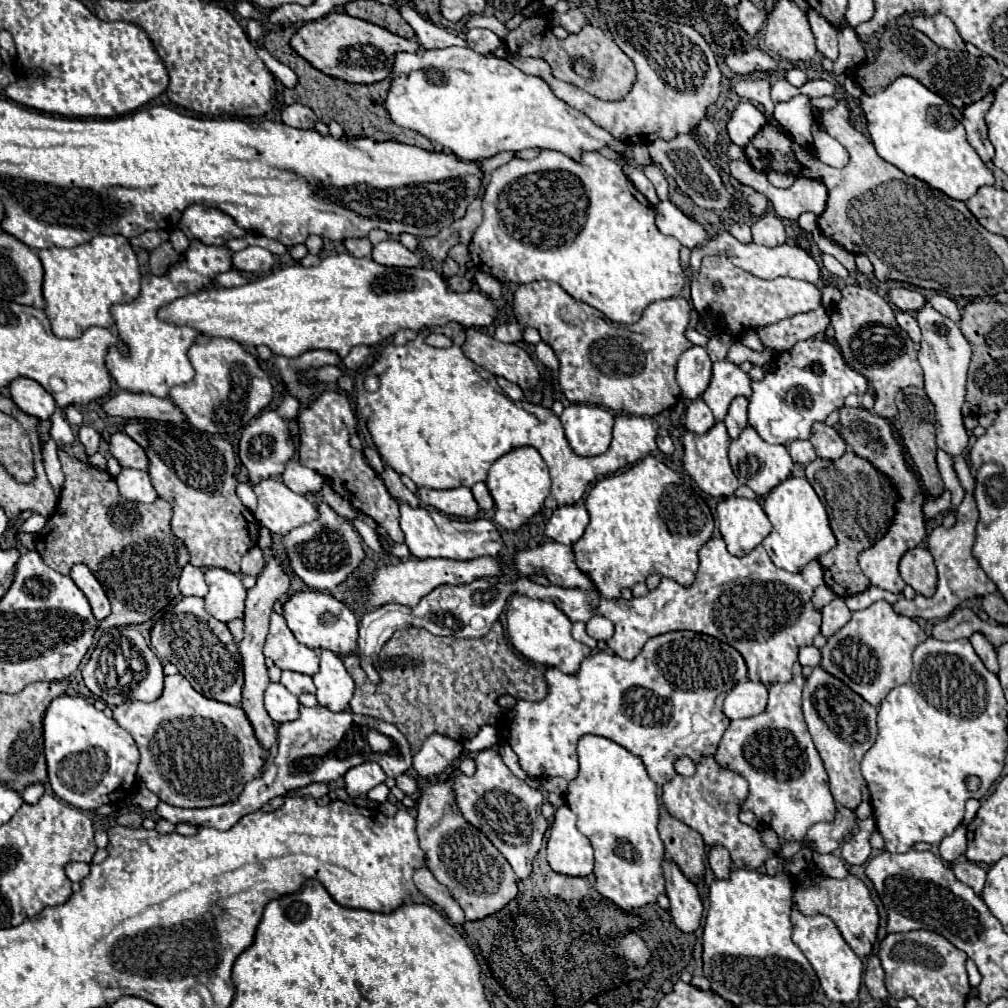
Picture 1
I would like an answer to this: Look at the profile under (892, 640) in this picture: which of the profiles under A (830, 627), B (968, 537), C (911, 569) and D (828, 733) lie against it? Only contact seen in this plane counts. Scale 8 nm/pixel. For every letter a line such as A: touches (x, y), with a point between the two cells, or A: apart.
A: touches (841, 627)
B: touches (899, 614)
C: apart
D: touches (848, 686)

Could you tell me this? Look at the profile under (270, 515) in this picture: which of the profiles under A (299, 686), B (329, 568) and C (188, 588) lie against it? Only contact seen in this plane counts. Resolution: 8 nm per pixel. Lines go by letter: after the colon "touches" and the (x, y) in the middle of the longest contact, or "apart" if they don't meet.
A: apart
B: touches (306, 523)
C: apart

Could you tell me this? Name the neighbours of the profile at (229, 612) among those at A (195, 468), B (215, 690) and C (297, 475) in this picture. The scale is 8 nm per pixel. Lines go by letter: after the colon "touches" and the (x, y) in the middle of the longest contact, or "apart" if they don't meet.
A: touches (224, 569)
B: touches (211, 615)
C: apart

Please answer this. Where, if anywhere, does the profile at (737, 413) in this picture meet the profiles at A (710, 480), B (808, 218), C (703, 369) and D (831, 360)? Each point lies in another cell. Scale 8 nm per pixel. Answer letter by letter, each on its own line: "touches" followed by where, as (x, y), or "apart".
A: touches (726, 429)
B: apart
C: apart
D: touches (747, 412)

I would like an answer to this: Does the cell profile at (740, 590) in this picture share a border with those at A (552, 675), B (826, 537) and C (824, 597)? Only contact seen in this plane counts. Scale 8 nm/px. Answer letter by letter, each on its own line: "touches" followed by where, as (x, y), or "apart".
A: touches (691, 631)
B: touches (780, 567)
C: touches (812, 597)

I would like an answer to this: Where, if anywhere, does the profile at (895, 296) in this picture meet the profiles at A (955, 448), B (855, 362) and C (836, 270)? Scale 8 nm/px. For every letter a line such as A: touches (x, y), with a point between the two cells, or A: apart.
A: touches (920, 306)
B: touches (889, 302)
C: apart

